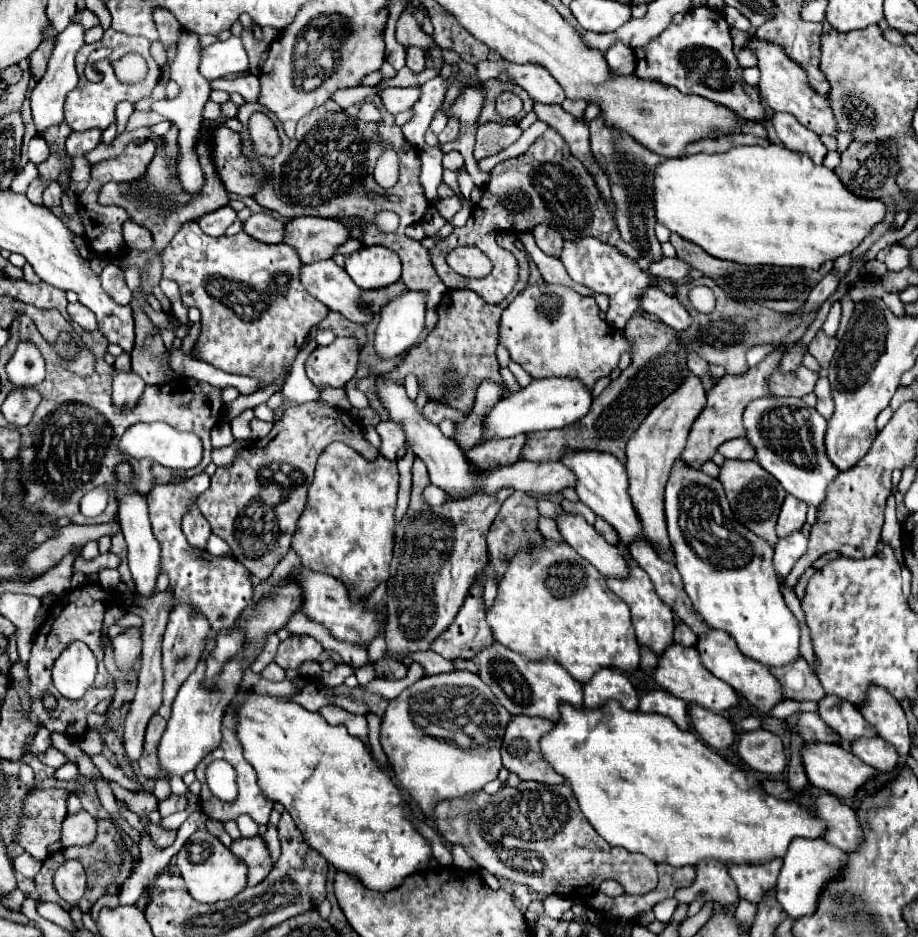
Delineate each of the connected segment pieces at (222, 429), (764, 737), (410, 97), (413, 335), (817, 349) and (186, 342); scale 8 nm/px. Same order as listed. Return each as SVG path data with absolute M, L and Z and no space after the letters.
M220 422L211 431L211 444L213 448L230 445L234 441L229 423Z
M762 728L740 734L738 754L752 770L764 774L780 774L786 768L782 740L776 734Z
M414 86L414 92L406 92L404 88L384 88L380 92L382 104L390 114L398 114L404 110L410 110L412 104L418 100L420 96L420 88Z
M410 290L382 308L374 336L374 350L378 358L396 358L414 346L424 328L424 304L424 296Z
M820 330L820 332L816 334L816 338L810 342L808 350L810 350L810 354L820 362L822 368L828 368L828 364L830 364L830 360L832 360L832 354L836 352L838 342L840 342L840 340L838 340L836 336L828 336L824 330Z
M194 323L190 329L189 334L182 340L181 349L186 355L190 355L191 351L198 339L200 333L200 323Z

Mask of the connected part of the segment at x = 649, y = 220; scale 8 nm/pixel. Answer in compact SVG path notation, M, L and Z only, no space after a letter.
M596 116L588 126L590 126L590 148L594 152L594 158L610 178L612 198L618 208L616 224L622 234L622 240L634 244L644 258L660 262L664 256L662 256L660 242L654 234L656 218L652 206L652 176L654 176L654 166L660 162L660 156L634 142L628 134L606 128L602 116Z

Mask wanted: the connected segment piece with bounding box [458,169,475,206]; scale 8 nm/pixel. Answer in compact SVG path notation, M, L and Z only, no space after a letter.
M465 169L458 170L458 184L460 192L463 193L463 196L469 201L471 206L473 206L470 200L470 193L475 187L469 173Z

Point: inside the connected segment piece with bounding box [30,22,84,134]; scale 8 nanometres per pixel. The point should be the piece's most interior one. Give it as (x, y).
(47, 98)

